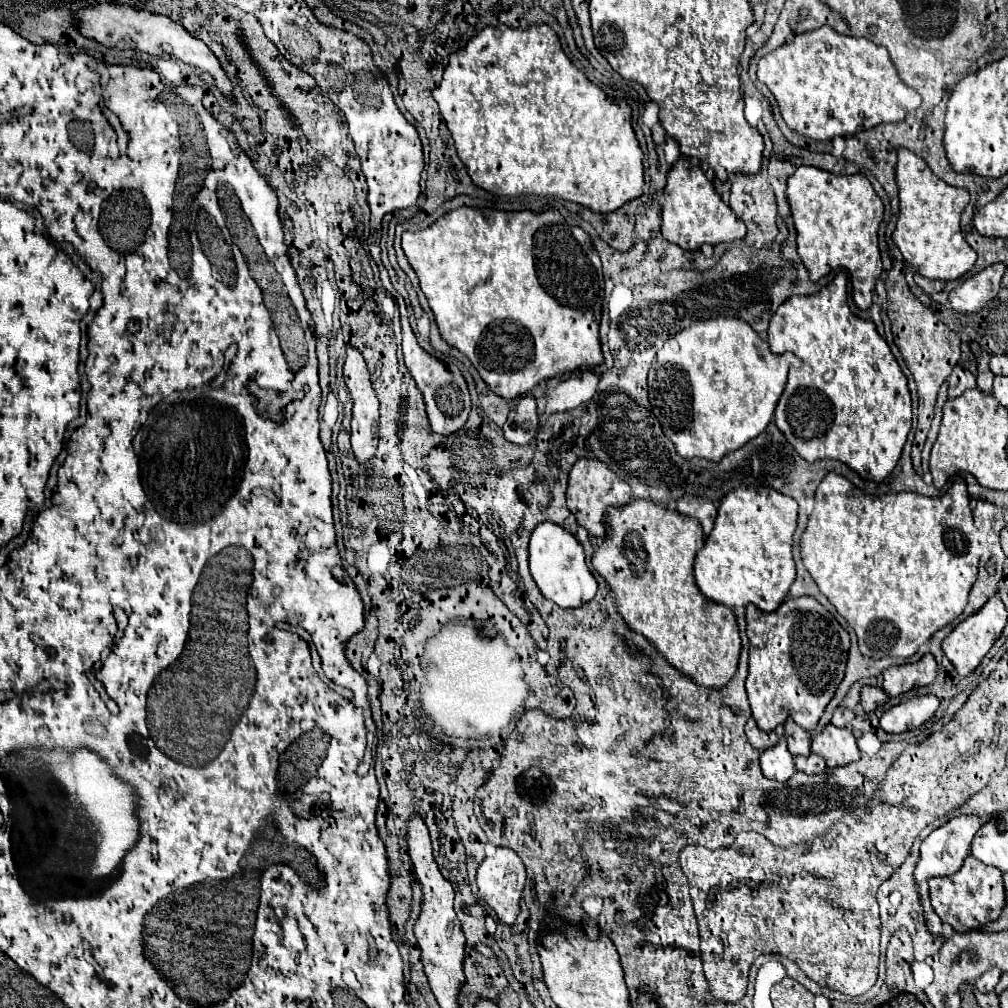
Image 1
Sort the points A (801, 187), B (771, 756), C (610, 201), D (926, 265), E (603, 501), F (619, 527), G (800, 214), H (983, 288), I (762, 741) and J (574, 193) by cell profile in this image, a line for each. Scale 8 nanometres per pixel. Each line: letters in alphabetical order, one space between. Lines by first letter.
A G
B
C J
D
E
F
H
I

